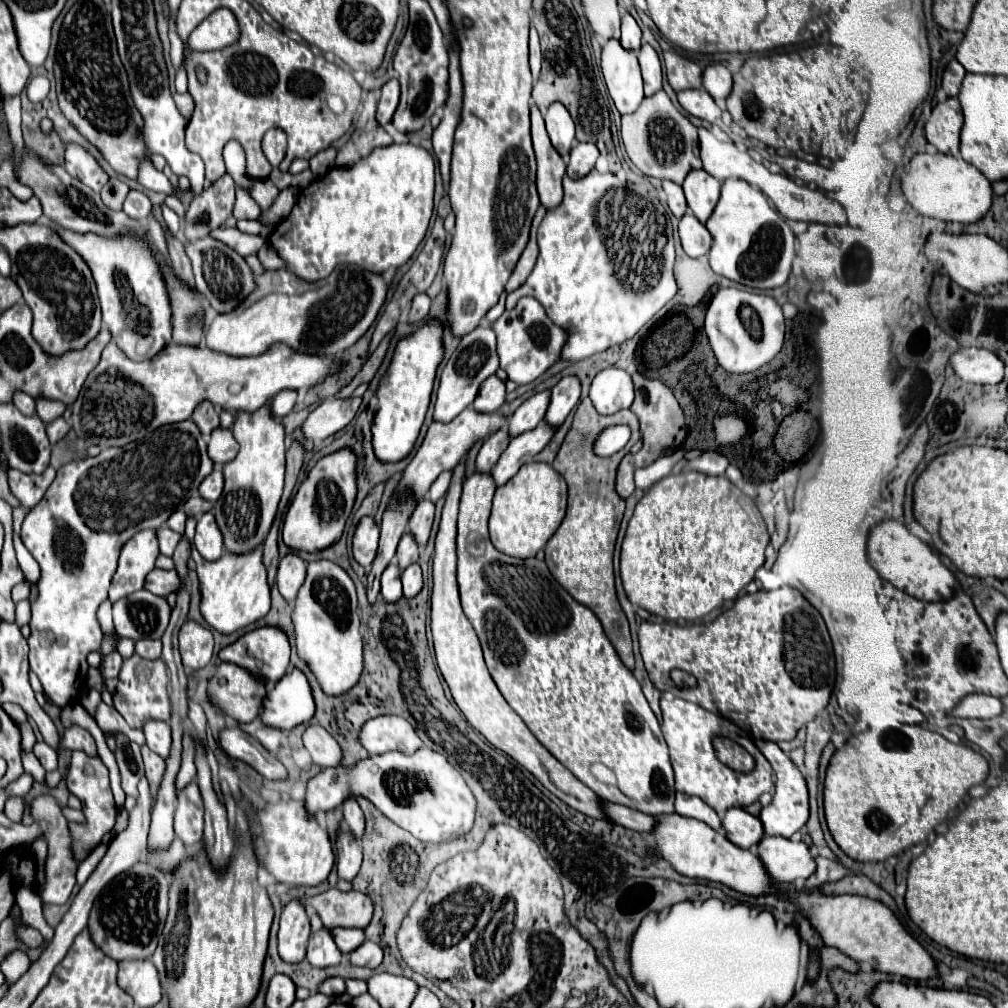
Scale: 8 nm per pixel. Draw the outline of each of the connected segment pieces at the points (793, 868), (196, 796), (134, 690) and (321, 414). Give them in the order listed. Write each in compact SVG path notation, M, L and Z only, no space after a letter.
M765 836L757 846L757 854L777 882L803 882L817 870L807 844L791 842L781 836Z
M197 779L191 786L179 792L177 796L177 812L175 812L175 834L185 842L189 850L197 850L201 846L203 836L203 798L199 792Z
M133 654L131 658L127 658L123 662L123 668L119 672L117 694L113 696L117 712L133 728L141 728L141 724L145 720L149 720L149 718L153 718L153 720L165 720L167 722L169 714L171 714L171 702L169 702L169 694L167 694L167 684L169 684L167 666L165 666L165 662L161 658L157 658L157 660L145 660L141 656Z
M327 398L323 400L303 422L303 432L309 440L325 440L327 436L339 432L345 428L357 408L361 404L361 398Z

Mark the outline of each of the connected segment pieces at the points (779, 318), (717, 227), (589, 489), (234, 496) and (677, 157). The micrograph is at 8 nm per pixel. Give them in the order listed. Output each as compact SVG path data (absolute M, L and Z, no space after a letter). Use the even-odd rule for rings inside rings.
M721 288L711 298L711 302L707 306L703 328L705 328L705 334L709 338L711 350L717 358L719 366L733 374L745 374L745 372L753 372L753 370L761 368L763 364L767 364L781 350L783 336L785 336L785 318L781 314L781 306L771 296L753 294L753 292L745 292L739 288ZM743 304L751 306L759 314L759 320L761 320L761 336L759 338L749 336L743 322L739 320L739 308Z
M739 178L723 180L721 198L709 222L705 222L705 228L713 238L713 246L707 254L713 272L761 290L777 288L787 282L795 256L795 236L761 190Z
M581 398L573 424L569 432L565 434L565 440L551 462L551 466L565 478L569 488L569 506L567 514L557 528L557 532L549 538L545 546L545 564L553 578L581 604L585 604L589 610L595 612L595 616L603 622L605 636L611 640L613 648L617 650L621 662L633 670L633 652L631 652L631 634L629 634L629 622L625 618L625 612L619 606L615 584L613 584L613 548L619 532L619 524L625 510L625 500L619 498L615 492L615 472L621 458L629 452L633 444L637 444L641 438L639 434L639 420L631 414L631 410L615 412L613 416L601 416L593 408L589 398ZM613 424L625 424L631 428L631 438L609 458L601 458L593 452L593 444L597 436L613 426Z
M269 402L253 414L237 412L231 432L239 442L239 454L223 468L225 490L213 510L223 534L225 550L231 554L247 554L263 544L277 514L285 476L285 432L281 422L271 416Z
M665 90L645 96L633 114L621 116L621 142L631 162L647 176L681 184L689 170L701 168L697 128L671 104Z

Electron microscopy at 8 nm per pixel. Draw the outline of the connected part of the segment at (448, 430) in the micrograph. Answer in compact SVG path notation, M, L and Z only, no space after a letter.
M465 408L457 418L453 418L451 422L443 424L443 422L433 422L427 430L427 436L421 444L421 448L417 450L417 454L413 456L413 460L409 462L409 466L403 472L401 484L397 488L397 492L403 496L403 492L407 492L407 488L413 490L413 494L417 498L423 498L423 494L429 490L431 482L443 472L443 470L451 470L455 468L461 458L473 448L475 442L485 440L487 436L491 436L493 432L497 432L499 428L507 426L507 418L501 412L491 412L491 414L481 414L477 410Z

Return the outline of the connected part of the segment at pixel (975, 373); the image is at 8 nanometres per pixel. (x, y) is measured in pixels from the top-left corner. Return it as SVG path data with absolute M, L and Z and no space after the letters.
M959 348L951 356L955 374L971 384L999 384L1005 364L985 348Z

